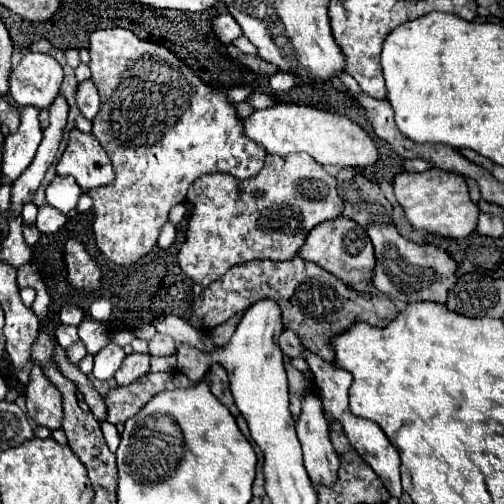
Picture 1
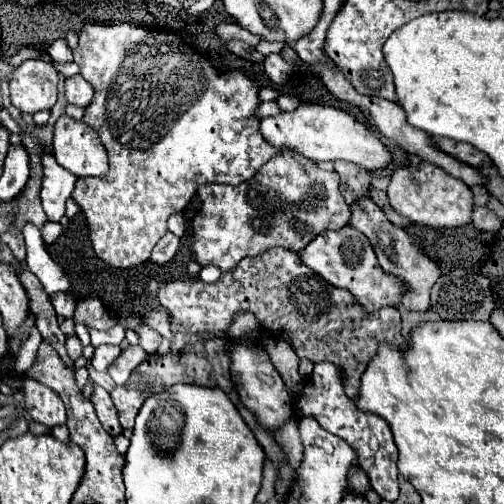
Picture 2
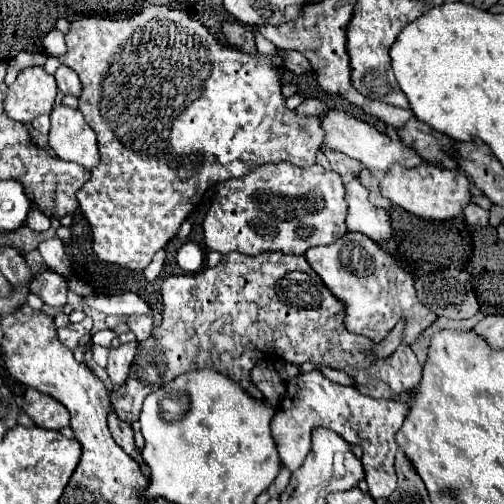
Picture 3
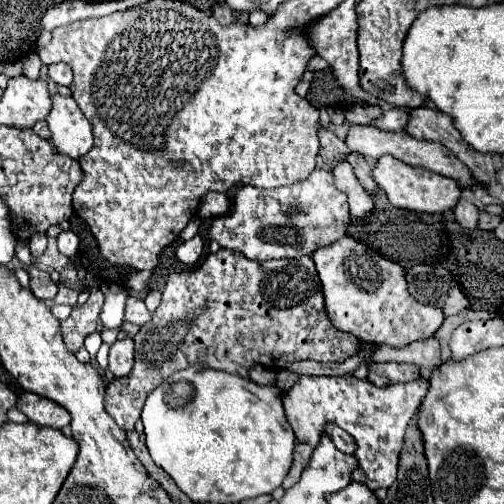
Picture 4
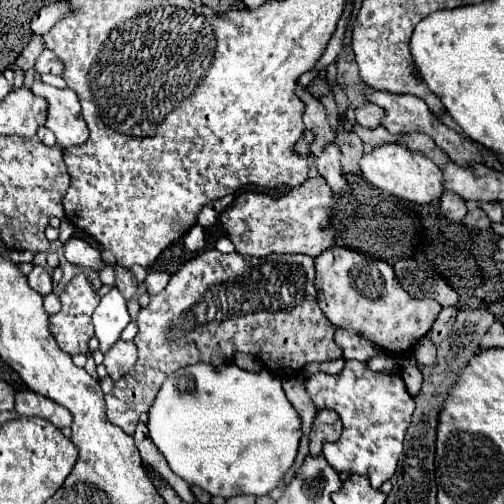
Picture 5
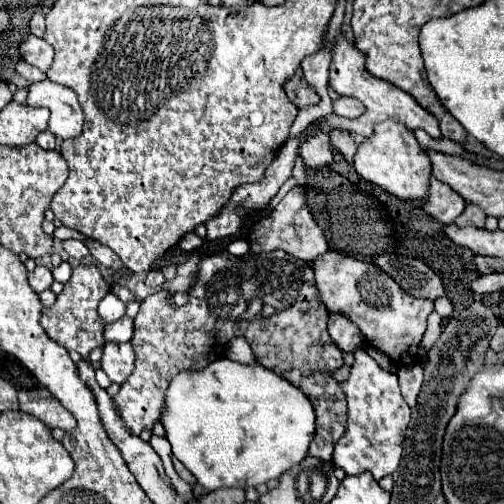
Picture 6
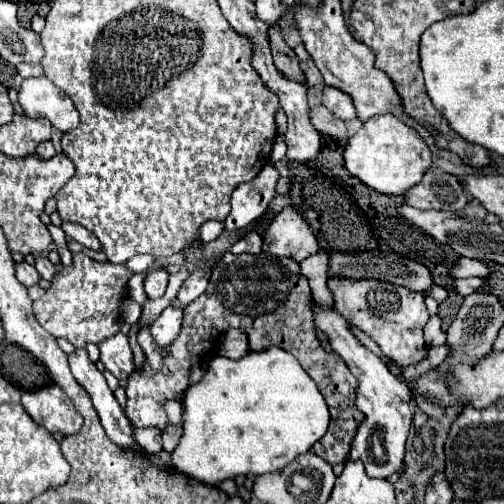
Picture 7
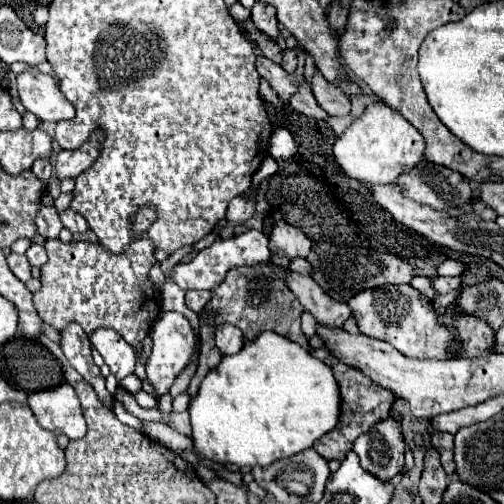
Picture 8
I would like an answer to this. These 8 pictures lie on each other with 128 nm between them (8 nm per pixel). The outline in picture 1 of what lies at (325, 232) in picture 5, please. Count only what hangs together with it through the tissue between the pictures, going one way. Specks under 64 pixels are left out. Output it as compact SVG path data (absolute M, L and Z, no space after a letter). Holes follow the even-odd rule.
M268 154L262 170L246 180L230 174L200 176L190 186L186 200L192 204L192 216L178 262L182 272L204 288L238 262L256 258L292 260L316 224L342 212L336 178L306 154L286 158Z

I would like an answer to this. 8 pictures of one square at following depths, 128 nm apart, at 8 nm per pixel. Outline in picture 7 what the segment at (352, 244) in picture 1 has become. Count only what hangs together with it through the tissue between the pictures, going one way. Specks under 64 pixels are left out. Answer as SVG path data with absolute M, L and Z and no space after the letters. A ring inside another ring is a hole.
M338 276L328 278L328 288L334 294L336 312L342 314L350 326L368 334L398 366L418 364L426 356L422 328L428 322L428 308L424 304L424 294L382 280L350 280Z

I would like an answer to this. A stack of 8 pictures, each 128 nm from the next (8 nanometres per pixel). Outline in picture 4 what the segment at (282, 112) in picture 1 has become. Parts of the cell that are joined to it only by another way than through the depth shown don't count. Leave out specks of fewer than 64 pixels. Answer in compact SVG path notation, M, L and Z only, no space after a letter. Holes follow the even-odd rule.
M352 124L346 132L346 138L344 138L346 146L352 150L352 152L360 152L364 158L368 160L378 160L382 158L384 154L390 154L414 168L426 168L426 170L432 170L432 172L438 172L438 174L444 174L448 178L454 178L460 182L460 186L468 186L472 182L472 176L470 176L470 170L456 158L452 156L452 152L448 148L444 148L442 144L438 142L426 142L426 140L418 140L414 136L410 136L408 132L384 132L376 126L362 126L362 124Z

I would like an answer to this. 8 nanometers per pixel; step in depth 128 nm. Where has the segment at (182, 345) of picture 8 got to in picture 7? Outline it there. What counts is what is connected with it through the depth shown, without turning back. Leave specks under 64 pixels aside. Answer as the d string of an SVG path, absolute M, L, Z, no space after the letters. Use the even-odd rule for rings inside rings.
M168 306L150 326L152 338L156 340L156 344L160 344L162 348L172 344L174 338L180 332L180 324L183 321L183 310L173 306Z

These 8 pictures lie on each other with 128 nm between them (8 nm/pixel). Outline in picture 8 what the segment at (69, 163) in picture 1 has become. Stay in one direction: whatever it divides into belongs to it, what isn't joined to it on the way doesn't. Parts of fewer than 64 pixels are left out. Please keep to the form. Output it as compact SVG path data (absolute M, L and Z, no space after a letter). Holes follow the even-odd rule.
M36 68L18 76L18 96L24 108L42 122L64 122L76 116L72 102L58 90L54 78Z

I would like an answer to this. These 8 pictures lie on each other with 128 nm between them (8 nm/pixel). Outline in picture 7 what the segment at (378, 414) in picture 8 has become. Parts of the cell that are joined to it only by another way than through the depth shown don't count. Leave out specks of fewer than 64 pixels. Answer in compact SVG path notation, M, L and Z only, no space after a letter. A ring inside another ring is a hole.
M224 254L220 258L218 268L222 270L220 278L210 282L210 288L206 290L198 300L188 304L184 308L184 322L180 328L180 334L174 344L168 348L162 348L152 340L150 326L140 328L138 332L138 346L144 352L144 364L142 368L180 368L180 394L190 386L190 370L194 364L202 364L208 354L214 354L216 340L220 334L224 334L230 328L238 328L248 336L250 350L264 352L270 346L278 346L290 354L294 354L302 368L310 374L310 378L318 384L322 396L326 398L328 410L330 410L330 426L326 434L320 438L320 446L314 446L312 452L318 454L322 460L330 462L332 466L338 462L346 462L350 440L356 432L356 426L364 416L354 406L354 388L356 378L352 375L340 356L326 354L320 346L320 340L316 336L314 326L314 308L312 308L312 290L308 284L308 278L302 276L300 264L292 258L280 258L270 256L272 262L266 264L264 260L258 260L256 254Z

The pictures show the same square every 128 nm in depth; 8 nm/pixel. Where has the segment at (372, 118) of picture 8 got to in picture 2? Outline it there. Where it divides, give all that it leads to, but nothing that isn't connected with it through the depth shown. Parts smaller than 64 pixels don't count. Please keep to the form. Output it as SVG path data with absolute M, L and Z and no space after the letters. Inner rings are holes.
M420 162L418 166L408 166L408 168L398 168L392 174L392 182L388 186L388 198L392 208L408 218L414 224L428 226L428 228L460 228L472 222L472 192L470 188L446 174L442 168L436 168L434 164Z

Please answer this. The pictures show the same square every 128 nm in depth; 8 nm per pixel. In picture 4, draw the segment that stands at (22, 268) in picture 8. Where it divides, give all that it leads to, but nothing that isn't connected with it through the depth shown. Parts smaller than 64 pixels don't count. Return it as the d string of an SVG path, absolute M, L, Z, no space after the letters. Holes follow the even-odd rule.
M18 240L15 247L15 255L22 263L30 266L32 256L29 249L29 242ZM30 268L30 290L36 298L40 300L52 300L58 294L58 284L50 278L48 272L38 270L38 268Z

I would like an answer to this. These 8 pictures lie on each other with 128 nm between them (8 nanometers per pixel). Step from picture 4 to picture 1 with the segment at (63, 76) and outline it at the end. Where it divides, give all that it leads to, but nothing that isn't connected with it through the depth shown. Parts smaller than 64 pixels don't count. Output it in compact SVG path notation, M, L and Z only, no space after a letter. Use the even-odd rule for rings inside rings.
M90 80L88 82L80 82L76 100L78 100L78 108L80 108L82 116L86 116L88 120L94 120L98 110L100 110L100 98L98 98L96 86Z

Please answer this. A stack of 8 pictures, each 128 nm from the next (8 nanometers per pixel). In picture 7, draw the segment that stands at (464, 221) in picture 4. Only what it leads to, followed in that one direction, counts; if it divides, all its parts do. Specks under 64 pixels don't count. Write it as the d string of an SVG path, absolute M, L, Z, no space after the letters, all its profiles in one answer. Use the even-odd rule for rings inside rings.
M430 168L424 180L406 194L406 204L420 210L448 210L458 212L466 206L468 198L458 178L438 168Z

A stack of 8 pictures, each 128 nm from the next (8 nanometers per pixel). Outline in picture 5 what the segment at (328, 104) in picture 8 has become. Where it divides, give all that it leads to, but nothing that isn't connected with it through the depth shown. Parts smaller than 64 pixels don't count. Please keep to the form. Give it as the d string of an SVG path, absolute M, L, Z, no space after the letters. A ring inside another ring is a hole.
M366 104L366 106L362 106L362 108L356 108L354 112L356 112L358 124L360 124L360 126L366 126L366 128L370 128L370 130L382 126L384 116L386 116L384 108L380 108L380 106L376 106L376 104Z

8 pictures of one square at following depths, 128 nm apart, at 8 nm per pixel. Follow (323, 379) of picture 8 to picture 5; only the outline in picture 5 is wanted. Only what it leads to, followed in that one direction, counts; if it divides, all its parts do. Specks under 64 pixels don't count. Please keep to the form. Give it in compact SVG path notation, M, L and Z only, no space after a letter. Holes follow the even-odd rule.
M210 364L178 368L156 394L156 400L148 410L146 426L154 446L166 458L176 476L186 480L190 486L198 486L224 500L240 494L264 496L280 486L296 458L298 440L302 436L300 418L284 396L280 378L270 372L252 374L234 364L226 364L224 372Z

